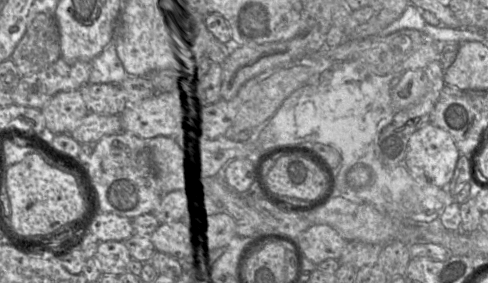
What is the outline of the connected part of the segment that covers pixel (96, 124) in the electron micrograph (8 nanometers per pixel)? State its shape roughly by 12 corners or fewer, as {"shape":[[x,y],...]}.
{"shape":[[88,113],[69,133],[95,144],[121,132],[119,116]]}

